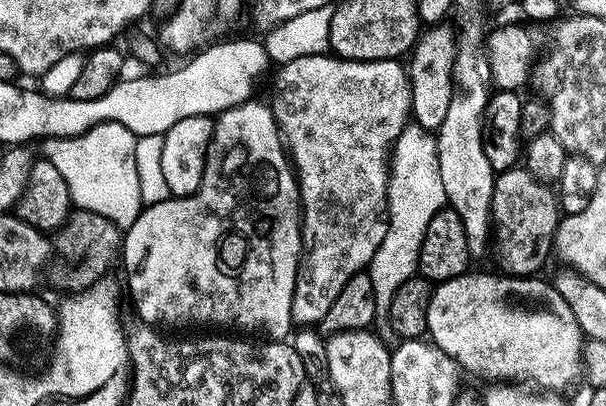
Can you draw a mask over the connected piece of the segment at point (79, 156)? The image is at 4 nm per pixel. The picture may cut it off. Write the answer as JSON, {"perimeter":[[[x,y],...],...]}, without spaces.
{"perimeter":[[[106,124],[104,128],[94,128],[77,137],[77,149],[73,153],[65,153],[65,169],[63,179],[67,179],[69,194],[77,209],[86,209],[95,215],[103,215],[103,219],[111,219],[117,228],[124,231],[135,223],[142,211],[140,197],[139,173],[136,171],[135,149],[138,136],[121,125]]]}

